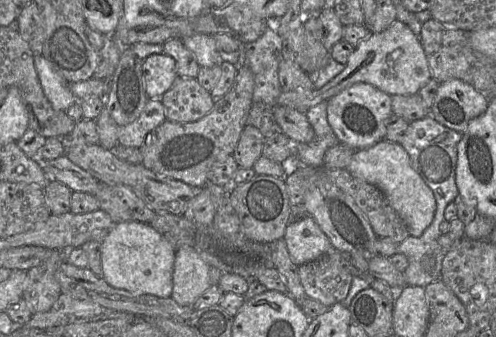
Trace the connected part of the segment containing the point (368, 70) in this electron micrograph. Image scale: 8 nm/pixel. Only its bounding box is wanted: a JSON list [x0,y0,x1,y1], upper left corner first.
[278,20,432,113]

